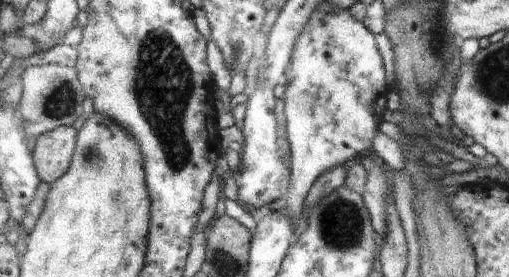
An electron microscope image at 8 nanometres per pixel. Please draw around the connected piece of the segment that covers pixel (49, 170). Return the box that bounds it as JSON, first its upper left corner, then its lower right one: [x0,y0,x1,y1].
[33,126,78,184]

